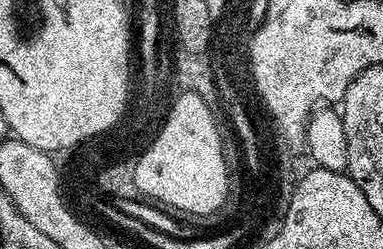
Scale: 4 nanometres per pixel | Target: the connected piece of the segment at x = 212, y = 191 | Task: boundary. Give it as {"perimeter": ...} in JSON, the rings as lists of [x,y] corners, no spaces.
{"perimeter":[[[181,93],[181,96],[174,101],[173,108],[171,106],[168,108],[160,131],[154,137],[153,143],[141,152],[135,165],[132,182],[142,196],[174,212],[186,211],[189,215],[216,216],[224,208],[231,176],[229,176],[229,167],[225,164],[225,147],[221,144],[221,131],[217,128],[217,119],[213,116],[213,110],[210,104],[203,101],[203,97],[188,93]]]}

